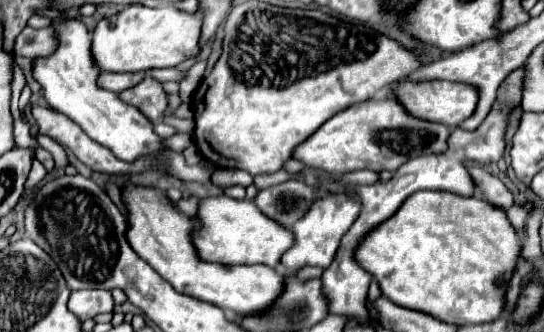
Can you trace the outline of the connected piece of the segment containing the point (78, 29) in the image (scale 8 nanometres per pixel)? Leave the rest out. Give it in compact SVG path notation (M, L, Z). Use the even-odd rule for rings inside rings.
M72 16L72 18L52 20L50 28L54 30L54 38L58 42L56 50L50 56L38 56L32 60L32 76L42 86L44 98L50 104L50 108L66 114L92 140L110 148L114 156L118 156L120 160L132 162L138 156L144 156L150 152L156 152L156 154L164 152L162 138L154 134L152 122L144 118L140 110L124 104L118 98L118 94L96 86L96 78L100 72L92 62L92 54L90 54L92 36L86 24L80 18Z

